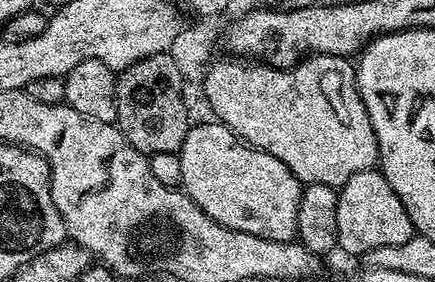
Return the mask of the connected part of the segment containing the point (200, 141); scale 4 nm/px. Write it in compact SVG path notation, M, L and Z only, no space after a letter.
M207 120L208 122L200 122L189 125L186 132L186 140L182 144L179 155L182 160L182 180L180 186L190 200L194 200L194 204L198 204L198 208L202 208L202 212L206 212L206 216L210 216L210 220L214 220L218 224L222 224L231 230L238 232L250 232L250 236L262 236L262 240L278 240L279 242L291 242L296 238L296 225L298 224L298 204L300 203L300 192L302 184L294 176L294 172L290 172L290 168L286 168L286 164L282 164L282 160L278 160L274 156L270 156L266 152L256 149L255 146L249 146L243 138L239 138L235 132L228 126L223 126L221 122L215 120Z

